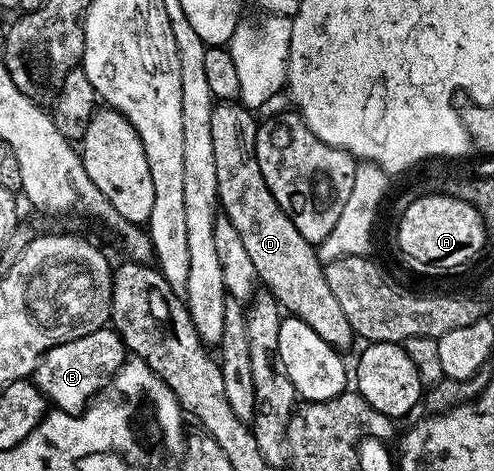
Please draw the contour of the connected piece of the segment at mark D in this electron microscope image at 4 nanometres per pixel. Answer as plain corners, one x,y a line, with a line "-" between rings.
222,101
217,104
212,113
212,153
216,153
216,185
218,186
218,202
224,217
232,221
232,225
236,225
236,233
240,233
240,241
244,241
244,250
248,252
248,257
252,261
252,265
258,274
258,283
267,291
271,291
274,300
277,301
283,312
289,313
293,318
303,319
311,329
319,335
324,341
328,341
328,345
339,353
346,353
353,343
356,343
356,336
352,325
348,325
348,317
344,313
344,309
340,309
340,301
336,301
336,297
332,294
332,289
328,289
328,281
326,280
326,269
318,253
315,244
305,239
300,233
300,229
296,229
296,225
292,225
292,221
284,213
284,209
280,209
280,205
276,205
276,197
272,197
272,189
268,189
268,185
264,181
264,173
260,173
260,161
256,161
256,133
258,132
260,123
256,118
255,112
242,105
238,101

